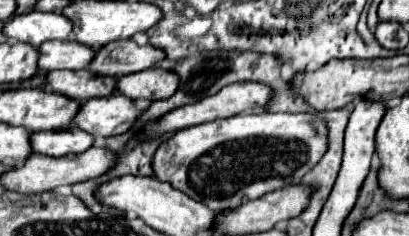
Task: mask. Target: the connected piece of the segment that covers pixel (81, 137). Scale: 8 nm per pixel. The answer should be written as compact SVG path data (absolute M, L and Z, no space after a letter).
M60 130L60 132L36 132L32 134L32 148L38 154L60 158L68 154L82 154L94 144L92 134L84 130Z

